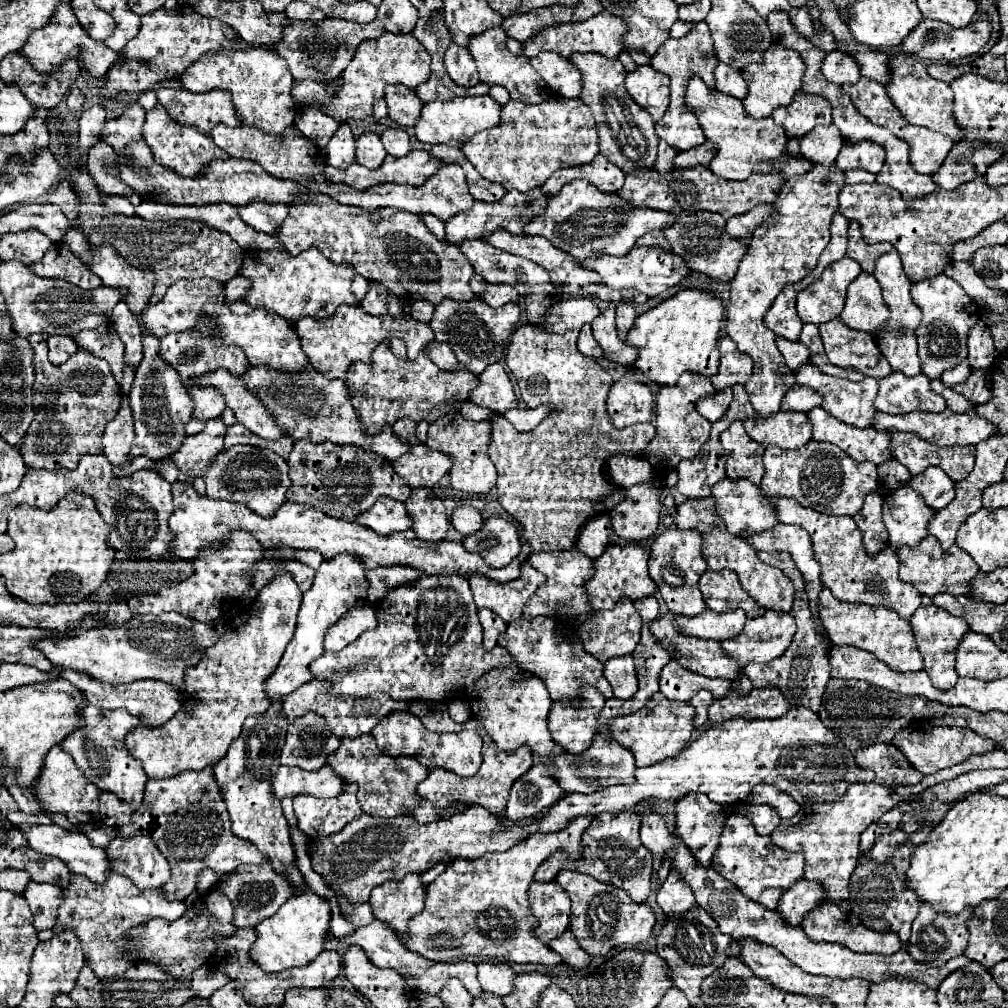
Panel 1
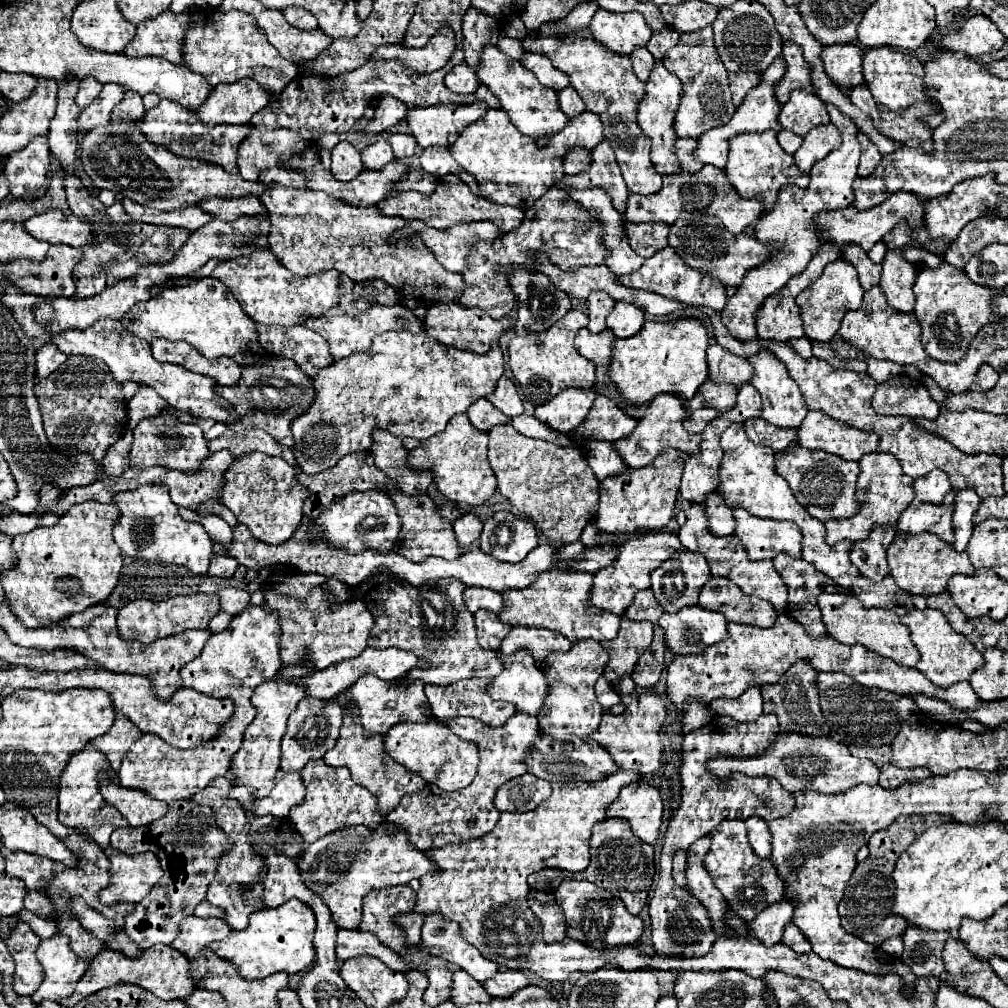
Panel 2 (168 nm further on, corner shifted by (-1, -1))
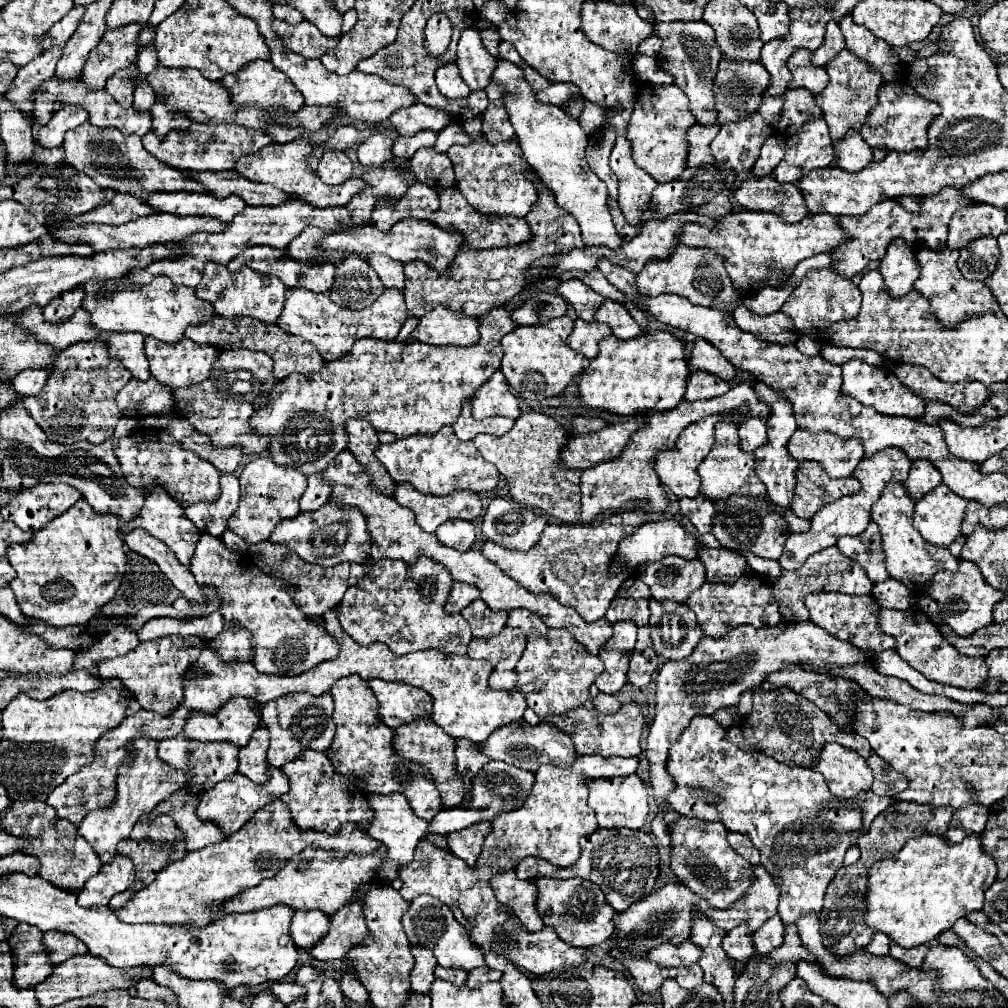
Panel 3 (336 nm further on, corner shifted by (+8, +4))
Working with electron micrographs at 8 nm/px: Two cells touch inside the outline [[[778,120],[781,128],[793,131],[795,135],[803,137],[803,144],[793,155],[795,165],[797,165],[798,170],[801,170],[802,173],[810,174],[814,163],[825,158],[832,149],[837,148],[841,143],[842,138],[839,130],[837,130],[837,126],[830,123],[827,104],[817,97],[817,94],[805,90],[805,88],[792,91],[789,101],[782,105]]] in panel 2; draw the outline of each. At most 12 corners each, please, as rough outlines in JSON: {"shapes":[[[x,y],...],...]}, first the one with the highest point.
{"shapes":[[[803,88],[782,105],[781,128],[805,137],[830,123],[827,104]],[[833,123],[817,125],[793,155],[798,170],[837,148],[841,134]]]}

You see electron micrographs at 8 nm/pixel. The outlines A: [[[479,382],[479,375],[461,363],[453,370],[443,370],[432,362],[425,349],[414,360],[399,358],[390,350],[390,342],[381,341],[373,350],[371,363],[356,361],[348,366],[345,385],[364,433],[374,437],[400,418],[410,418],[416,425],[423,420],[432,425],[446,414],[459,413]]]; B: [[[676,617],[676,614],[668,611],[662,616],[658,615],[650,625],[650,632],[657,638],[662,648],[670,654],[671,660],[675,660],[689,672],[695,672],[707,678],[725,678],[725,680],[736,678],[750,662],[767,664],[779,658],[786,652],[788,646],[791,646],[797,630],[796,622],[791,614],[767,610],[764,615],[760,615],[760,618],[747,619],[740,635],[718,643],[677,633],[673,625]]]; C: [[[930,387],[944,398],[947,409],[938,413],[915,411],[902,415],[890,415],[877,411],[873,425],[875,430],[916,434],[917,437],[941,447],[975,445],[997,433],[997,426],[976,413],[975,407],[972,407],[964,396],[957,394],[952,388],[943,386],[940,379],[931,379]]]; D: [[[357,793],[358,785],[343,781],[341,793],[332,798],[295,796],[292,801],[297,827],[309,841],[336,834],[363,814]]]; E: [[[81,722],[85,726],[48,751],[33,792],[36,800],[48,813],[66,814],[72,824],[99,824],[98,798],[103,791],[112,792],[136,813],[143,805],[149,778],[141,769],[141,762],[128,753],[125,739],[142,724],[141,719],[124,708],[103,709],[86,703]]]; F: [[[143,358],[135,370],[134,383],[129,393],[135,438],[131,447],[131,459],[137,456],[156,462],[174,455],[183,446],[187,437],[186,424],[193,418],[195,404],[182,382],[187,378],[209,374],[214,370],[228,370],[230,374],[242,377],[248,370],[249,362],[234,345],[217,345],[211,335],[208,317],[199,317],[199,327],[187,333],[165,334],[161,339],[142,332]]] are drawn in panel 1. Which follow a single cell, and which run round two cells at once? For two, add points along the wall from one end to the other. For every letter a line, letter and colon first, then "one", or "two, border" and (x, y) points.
A: one
B: two, border (720, 643), (720, 648), (742, 671)
C: two, border (973, 407), (963, 412), (954, 412), (951, 409), (947, 409)
D: one
E: two, border (61, 745), (71, 755), (73, 761), (83, 773), (103, 790)
F: two, border (160, 339), (156, 346), (156, 352), (169, 363), (182, 381)

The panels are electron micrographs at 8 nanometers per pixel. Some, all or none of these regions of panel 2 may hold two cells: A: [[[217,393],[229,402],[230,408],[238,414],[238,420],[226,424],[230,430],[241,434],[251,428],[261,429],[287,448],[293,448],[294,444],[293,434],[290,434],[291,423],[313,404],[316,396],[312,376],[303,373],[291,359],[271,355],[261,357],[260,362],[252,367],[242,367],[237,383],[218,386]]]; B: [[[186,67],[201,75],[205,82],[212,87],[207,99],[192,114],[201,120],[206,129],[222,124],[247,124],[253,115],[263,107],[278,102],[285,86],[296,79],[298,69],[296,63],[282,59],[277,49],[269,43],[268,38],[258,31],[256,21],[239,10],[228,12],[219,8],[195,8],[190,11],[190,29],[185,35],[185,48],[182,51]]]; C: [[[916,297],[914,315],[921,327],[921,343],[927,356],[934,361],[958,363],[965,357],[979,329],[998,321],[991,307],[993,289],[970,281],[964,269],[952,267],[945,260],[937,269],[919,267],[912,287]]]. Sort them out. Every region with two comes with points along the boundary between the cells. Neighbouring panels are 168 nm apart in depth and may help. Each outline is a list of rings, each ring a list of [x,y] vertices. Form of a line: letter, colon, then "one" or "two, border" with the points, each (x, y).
A: one
B: two, border (212, 88), (219, 83), (252, 78), (268, 94), (269, 104)
C: one

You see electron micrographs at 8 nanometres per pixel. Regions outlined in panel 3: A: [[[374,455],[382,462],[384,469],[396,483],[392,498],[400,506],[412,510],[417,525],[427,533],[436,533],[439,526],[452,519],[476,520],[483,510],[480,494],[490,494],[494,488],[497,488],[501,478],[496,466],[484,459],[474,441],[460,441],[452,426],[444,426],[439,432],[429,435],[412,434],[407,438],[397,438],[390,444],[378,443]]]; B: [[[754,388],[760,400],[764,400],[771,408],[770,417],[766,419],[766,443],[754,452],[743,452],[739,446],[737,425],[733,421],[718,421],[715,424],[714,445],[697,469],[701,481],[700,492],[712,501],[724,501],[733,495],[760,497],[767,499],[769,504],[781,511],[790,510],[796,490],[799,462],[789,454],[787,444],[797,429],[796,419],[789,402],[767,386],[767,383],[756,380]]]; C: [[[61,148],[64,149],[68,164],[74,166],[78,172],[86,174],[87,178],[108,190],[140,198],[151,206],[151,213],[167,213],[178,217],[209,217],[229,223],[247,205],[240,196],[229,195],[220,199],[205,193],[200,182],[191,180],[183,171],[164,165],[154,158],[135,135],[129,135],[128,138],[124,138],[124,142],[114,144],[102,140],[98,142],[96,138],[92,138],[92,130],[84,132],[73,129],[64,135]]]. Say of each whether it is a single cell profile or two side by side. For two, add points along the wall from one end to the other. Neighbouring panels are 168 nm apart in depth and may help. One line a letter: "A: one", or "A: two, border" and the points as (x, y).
A: two, border (396, 483), (408, 482), (426, 493), (445, 494), (456, 489), (471, 489), (479, 494)
B: two, border (753, 452), (753, 470), (763, 484), (768, 499)
C: two, border (204, 193), (192, 191), (153, 192), (146, 198), (146, 201)

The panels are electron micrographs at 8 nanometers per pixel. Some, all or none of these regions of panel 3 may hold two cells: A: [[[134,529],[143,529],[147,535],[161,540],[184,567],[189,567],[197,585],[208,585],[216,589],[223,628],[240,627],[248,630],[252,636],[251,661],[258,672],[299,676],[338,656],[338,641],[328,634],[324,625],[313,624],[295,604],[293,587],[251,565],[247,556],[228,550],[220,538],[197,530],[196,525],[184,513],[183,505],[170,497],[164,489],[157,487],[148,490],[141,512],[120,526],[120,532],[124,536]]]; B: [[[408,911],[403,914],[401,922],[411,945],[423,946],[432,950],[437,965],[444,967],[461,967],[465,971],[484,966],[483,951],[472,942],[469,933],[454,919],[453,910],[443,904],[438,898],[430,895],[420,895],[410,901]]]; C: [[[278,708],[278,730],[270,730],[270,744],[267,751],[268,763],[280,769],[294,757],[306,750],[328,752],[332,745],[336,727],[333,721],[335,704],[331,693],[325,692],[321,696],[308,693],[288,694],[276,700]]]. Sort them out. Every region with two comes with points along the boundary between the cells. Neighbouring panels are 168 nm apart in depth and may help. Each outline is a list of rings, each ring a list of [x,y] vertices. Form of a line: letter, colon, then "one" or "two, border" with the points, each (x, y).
A: two, border (201, 533), (189, 561), (189, 566)
B: one
C: one

